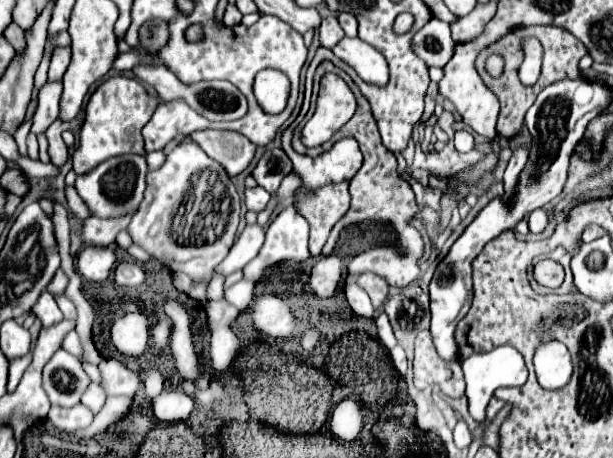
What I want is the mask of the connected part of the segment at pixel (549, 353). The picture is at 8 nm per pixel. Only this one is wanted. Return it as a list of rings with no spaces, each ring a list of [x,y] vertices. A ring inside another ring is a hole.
[[[555,339],[537,345],[533,355],[533,367],[539,385],[545,389],[563,387],[569,381],[569,373],[573,373],[573,363],[567,347]]]

